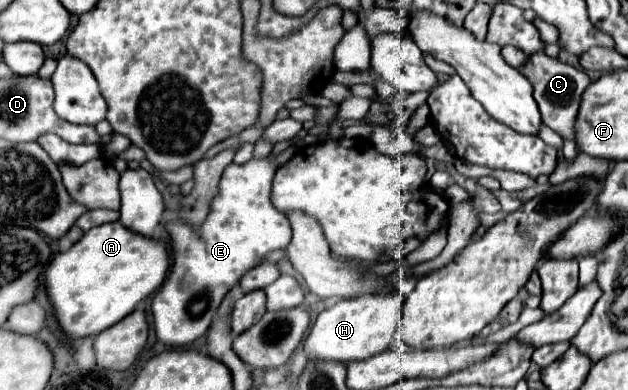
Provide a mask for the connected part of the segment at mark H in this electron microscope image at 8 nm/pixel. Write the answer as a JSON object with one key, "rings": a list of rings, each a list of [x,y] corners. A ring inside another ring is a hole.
{"rings":[[[394,292],[394,294],[370,294],[362,298],[350,298],[350,300],[340,300],[332,308],[324,310],[308,338],[304,340],[304,356],[306,360],[322,360],[322,362],[340,362],[348,364],[354,360],[366,360],[374,354],[380,354],[388,350],[392,344],[392,336],[396,332],[398,320],[402,316],[402,304],[404,304],[404,294]]]}

